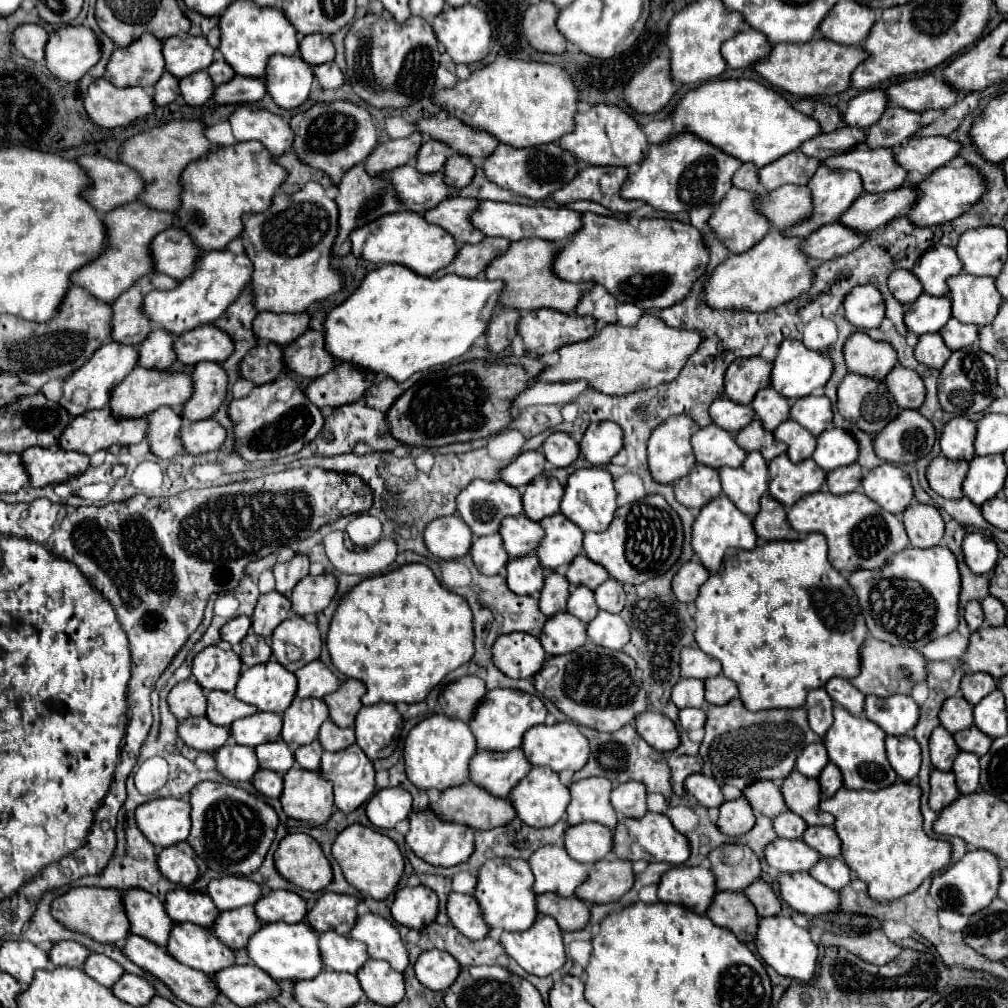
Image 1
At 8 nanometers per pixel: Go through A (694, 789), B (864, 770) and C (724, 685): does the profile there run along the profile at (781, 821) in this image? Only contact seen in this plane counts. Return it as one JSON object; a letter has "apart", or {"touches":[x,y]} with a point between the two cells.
{"A":"apart","B":"apart","C":"apart"}

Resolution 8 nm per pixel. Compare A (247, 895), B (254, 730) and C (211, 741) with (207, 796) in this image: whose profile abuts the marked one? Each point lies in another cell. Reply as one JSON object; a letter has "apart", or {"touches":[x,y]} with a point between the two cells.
{"A":{"touches":[237,874]},"B":"apart","C":"apart"}

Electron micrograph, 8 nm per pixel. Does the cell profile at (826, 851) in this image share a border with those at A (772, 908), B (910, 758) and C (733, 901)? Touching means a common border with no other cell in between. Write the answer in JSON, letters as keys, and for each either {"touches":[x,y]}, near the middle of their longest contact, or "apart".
{"A":"apart","B":"apart","C":"apart"}

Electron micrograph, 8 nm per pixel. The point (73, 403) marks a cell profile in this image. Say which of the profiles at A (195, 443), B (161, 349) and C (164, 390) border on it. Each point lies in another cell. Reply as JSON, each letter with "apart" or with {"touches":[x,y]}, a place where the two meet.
{"A":"apart","B":{"touches":[137,356]},"C":{"touches":[119,383]}}

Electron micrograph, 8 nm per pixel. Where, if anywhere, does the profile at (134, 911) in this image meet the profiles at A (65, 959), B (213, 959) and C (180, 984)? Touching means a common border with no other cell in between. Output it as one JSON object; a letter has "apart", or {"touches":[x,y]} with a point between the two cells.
{"A":"apart","B":{"touches":[168,935]},"C":{"touches":[147,939]}}

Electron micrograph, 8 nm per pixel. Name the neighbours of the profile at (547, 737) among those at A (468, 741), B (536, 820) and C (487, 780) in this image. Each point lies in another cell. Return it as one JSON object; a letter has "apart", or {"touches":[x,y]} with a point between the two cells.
{"A":"apart","B":{"touches":[548,767]},"C":{"touches":[526,757]}}

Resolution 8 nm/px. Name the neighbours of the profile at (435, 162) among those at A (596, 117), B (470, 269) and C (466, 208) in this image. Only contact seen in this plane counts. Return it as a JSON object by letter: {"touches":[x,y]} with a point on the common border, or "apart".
{"A":"apart","B":"apart","C":"apart"}

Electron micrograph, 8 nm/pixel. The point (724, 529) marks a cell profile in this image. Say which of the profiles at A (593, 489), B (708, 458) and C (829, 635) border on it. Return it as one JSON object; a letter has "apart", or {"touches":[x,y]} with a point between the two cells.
{"A":"apart","B":"apart","C":{"touches":[726,553]}}

